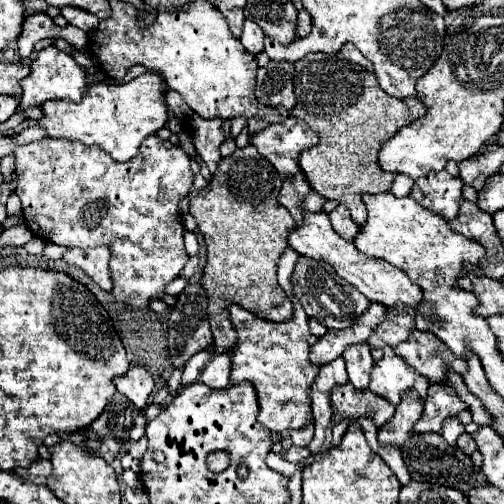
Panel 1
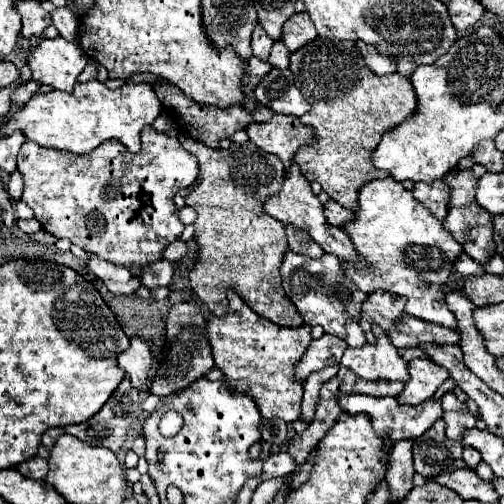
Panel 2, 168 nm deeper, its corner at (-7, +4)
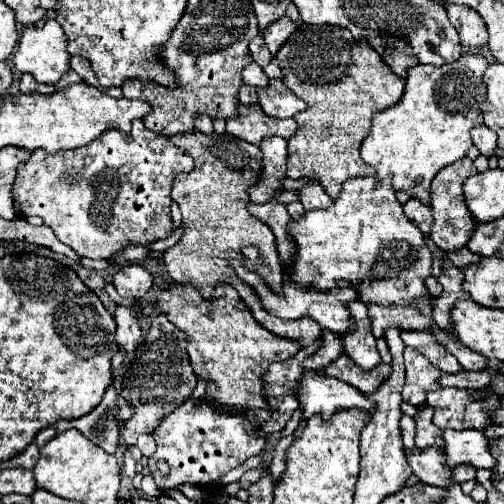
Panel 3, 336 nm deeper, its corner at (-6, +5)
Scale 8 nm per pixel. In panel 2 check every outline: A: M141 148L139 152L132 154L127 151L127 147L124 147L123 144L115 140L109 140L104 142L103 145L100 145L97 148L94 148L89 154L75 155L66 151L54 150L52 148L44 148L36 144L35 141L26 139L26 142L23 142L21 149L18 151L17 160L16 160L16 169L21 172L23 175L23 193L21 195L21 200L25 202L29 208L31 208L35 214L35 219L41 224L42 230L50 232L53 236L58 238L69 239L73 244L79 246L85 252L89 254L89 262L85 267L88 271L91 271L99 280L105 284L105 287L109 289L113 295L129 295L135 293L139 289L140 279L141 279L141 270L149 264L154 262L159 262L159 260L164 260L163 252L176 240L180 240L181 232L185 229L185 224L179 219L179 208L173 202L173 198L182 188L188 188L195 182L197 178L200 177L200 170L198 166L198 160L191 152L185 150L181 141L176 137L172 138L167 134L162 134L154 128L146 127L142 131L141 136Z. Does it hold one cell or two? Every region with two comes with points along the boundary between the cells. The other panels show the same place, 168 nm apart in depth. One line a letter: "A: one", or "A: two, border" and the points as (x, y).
A: two, border (89, 254), (93, 253), (118, 265), (123, 265), (135, 278), (139, 279)

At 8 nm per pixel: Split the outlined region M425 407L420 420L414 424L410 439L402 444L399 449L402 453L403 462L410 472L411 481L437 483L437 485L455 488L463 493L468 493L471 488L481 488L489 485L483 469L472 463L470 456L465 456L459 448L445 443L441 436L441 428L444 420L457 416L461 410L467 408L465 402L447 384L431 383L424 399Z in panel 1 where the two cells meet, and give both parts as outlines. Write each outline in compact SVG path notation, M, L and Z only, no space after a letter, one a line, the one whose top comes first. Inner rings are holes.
M431 383L424 399L425 407L420 420L414 424L412 433L441 433L442 423L452 416L457 416L467 408L465 402L447 384Z
M441 433L413 434L399 449L406 469L410 472L411 481L437 483L437 485L455 488L463 493L468 493L471 488L489 485L486 475L483 474L483 469L475 466L471 457L465 456L459 448L445 443Z

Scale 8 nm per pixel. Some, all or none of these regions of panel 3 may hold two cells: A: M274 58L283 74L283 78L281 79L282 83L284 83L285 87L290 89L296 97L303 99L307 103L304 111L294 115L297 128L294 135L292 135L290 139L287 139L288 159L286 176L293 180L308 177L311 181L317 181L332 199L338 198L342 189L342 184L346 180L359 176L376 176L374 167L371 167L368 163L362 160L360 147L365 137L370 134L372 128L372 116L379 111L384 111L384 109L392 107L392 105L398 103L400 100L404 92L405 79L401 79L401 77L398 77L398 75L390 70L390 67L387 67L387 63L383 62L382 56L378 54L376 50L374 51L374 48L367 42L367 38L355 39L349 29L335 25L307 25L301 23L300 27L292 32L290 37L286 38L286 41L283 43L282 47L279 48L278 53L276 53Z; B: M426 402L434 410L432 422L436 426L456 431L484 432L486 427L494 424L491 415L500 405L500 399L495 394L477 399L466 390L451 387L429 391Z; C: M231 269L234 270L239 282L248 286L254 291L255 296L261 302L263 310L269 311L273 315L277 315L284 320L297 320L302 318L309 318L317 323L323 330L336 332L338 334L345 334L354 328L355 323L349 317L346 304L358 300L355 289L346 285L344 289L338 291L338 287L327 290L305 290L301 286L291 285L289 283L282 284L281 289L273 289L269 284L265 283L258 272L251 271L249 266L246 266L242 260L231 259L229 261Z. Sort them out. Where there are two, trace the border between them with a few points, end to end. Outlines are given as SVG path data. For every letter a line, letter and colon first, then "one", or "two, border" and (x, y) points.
A: one
B: one
C: one

